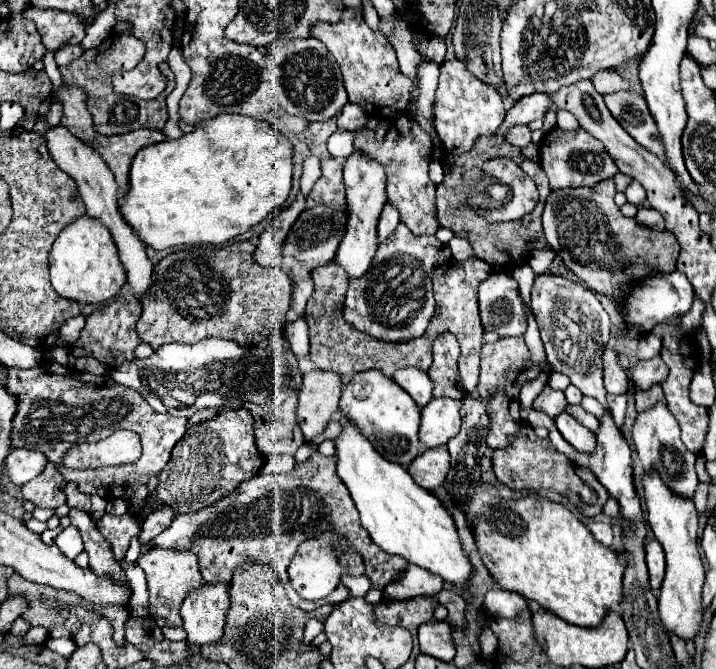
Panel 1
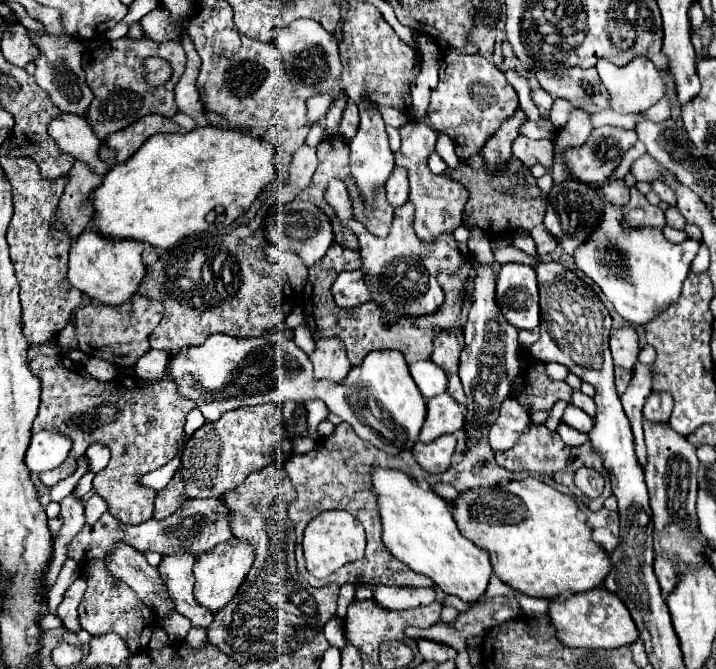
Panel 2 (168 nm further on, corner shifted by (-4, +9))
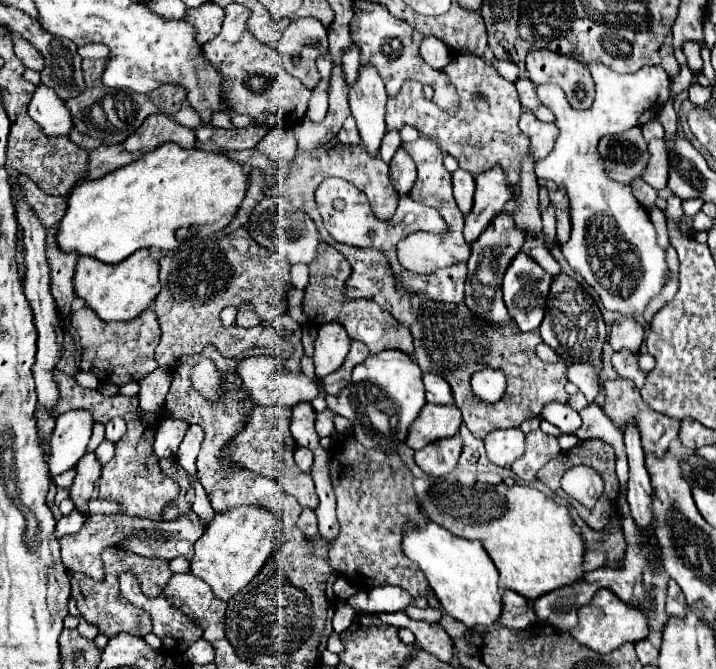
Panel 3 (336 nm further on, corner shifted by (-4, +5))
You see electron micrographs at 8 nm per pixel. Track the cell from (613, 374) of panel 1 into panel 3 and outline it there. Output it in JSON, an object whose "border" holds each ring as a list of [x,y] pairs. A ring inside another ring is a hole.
{"border":[[[621,317],[617,323],[613,323],[611,333],[609,333],[609,345],[615,351],[621,349],[631,349],[631,351],[639,351],[639,345],[643,343],[645,337],[645,329],[641,323],[637,323],[631,317]]]}

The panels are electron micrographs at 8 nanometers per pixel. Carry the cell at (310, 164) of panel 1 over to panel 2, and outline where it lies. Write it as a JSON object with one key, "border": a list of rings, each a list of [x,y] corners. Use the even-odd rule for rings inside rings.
{"border":[[[313,125],[311,131],[309,131],[309,135],[307,135],[307,141],[305,141],[305,143],[307,143],[309,147],[317,147],[325,137],[327,137],[325,127],[323,127],[323,125]]]}

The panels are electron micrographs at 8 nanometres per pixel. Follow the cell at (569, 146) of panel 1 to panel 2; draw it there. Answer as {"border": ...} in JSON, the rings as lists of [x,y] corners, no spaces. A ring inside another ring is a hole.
{"border":[[[601,127],[601,129],[593,129],[593,133],[589,135],[589,139],[579,145],[579,147],[567,147],[565,149],[565,165],[571,171],[573,177],[577,177],[583,183],[589,185],[601,185],[611,171],[619,165],[623,153],[633,147],[637,141],[637,133],[635,131],[627,131],[621,127]]]}

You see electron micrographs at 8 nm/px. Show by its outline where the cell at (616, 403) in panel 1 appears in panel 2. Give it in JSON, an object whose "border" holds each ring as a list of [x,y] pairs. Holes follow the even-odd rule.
{"border":[[[615,369],[615,387],[617,387],[617,395],[623,395],[623,393],[625,393],[629,381],[631,381],[631,373],[621,371],[621,369]]]}

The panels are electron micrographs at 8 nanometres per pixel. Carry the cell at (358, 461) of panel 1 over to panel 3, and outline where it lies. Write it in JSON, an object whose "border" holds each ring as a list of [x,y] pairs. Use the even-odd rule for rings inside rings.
{"border":[[[427,521],[425,531],[419,529],[405,529],[403,537],[403,551],[409,559],[419,563],[421,571],[425,573],[431,589],[435,591],[443,611],[453,619],[461,621],[469,635],[481,633],[479,629],[487,629],[495,625],[501,615],[501,593],[497,587],[499,573],[477,541],[467,541],[455,537],[445,527]]]}

